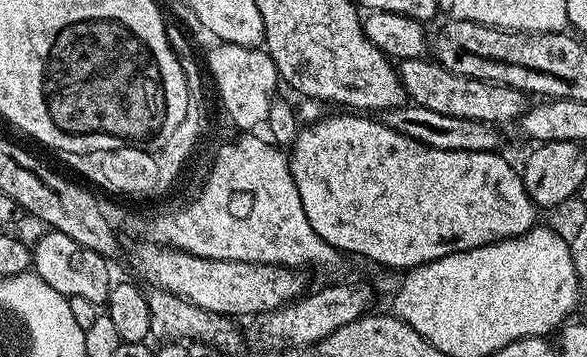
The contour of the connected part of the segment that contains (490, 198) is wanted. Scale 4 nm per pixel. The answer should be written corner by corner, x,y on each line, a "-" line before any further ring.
333,112
328,116
322,116
316,122
298,129
297,138
294,140
287,157
291,176
295,180
295,188
299,188
299,200
303,204
303,212
307,212
307,220
311,228
327,244
334,246
338,252
345,250
349,254
358,254
361,258
366,258
369,262
378,262
381,266
394,266
400,272
408,271
415,266
425,266
429,262
439,260
448,254
463,252
471,248
486,246
492,242
498,242
504,238
514,238
520,234
525,234
538,225
539,208
531,200
527,188
523,184
518,167
512,166
505,158
500,158
500,153
492,150
475,152
474,150
440,150
431,148
419,140
411,140
411,136
403,136
395,132
384,121
375,119
373,116
362,116
357,112

